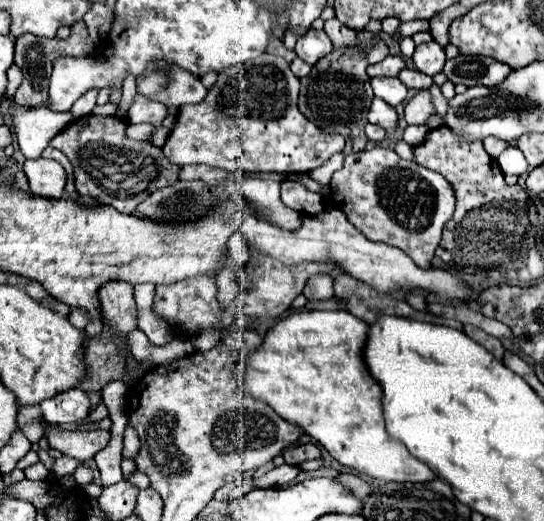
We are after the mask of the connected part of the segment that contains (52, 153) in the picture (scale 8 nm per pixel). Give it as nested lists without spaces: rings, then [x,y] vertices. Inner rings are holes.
[[[47,147],[45,151],[43,151],[43,157],[47,157],[47,159],[55,159],[55,161],[59,161],[63,167],[65,167],[65,171],[67,171],[67,175],[69,177],[73,177],[73,167],[71,167],[71,163],[69,163],[69,159],[61,153],[61,151],[57,151],[57,149],[53,149],[53,147]]]

